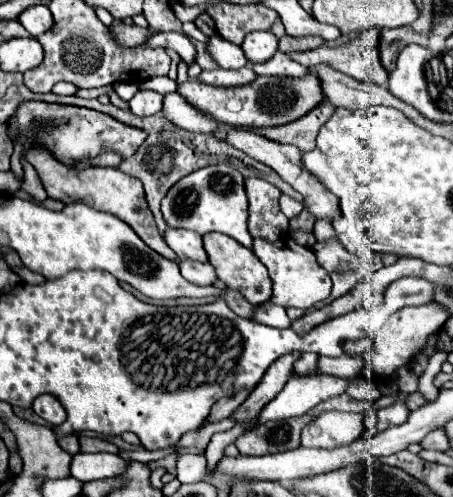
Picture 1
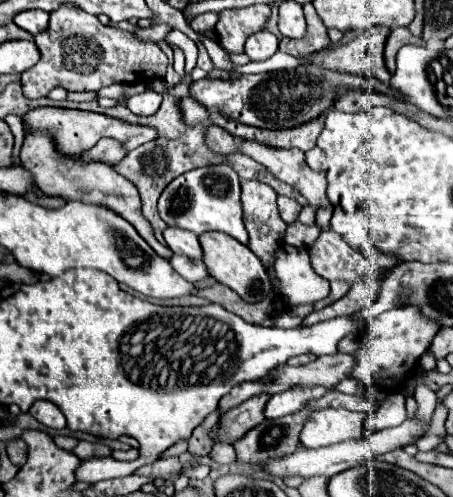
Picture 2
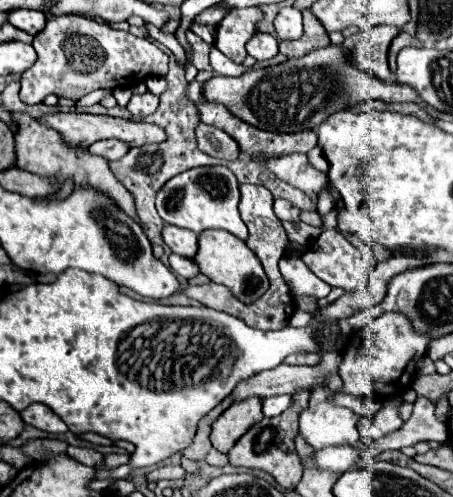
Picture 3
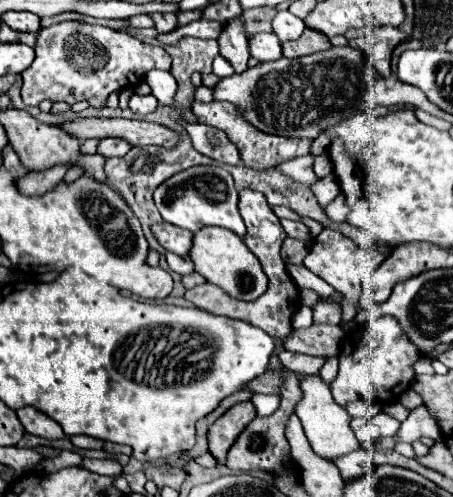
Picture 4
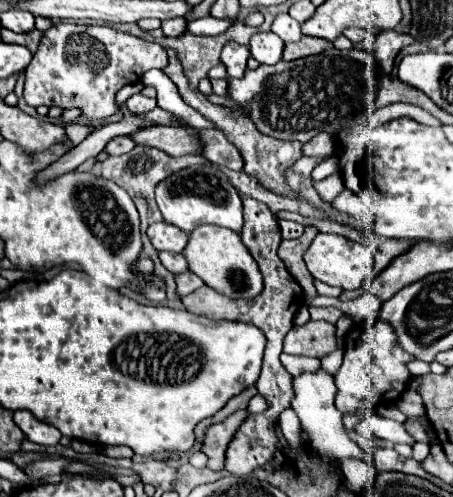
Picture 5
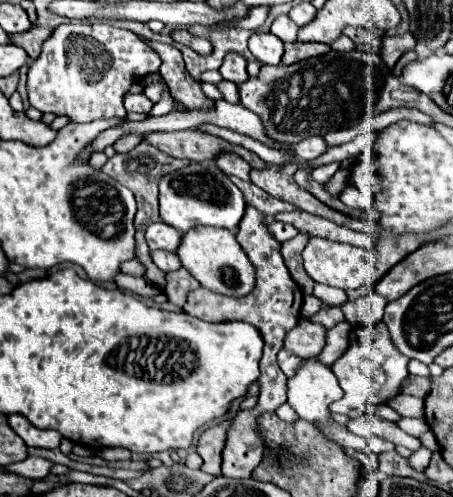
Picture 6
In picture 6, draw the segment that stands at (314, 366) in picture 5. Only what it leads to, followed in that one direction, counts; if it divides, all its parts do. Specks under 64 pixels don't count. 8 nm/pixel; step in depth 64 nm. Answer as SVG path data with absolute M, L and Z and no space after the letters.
M280 350L280 354L278 354L278 364L280 364L280 368L282 368L282 372L288 376L288 378L292 378L294 376L294 372L296 372L296 368L300 368L300 364L302 364L304 360L302 358L298 358L298 356L294 356L292 352L288 352L288 350Z

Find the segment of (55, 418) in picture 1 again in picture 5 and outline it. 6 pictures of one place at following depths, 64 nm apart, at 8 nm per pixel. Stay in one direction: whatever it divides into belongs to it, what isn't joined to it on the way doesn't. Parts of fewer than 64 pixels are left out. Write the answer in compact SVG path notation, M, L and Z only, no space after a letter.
M16 410L14 420L20 426L20 430L26 434L26 438L32 442L52 446L52 444L58 444L62 438L58 428L52 428L52 424L44 424L36 420L36 416L32 416L32 412L28 410Z

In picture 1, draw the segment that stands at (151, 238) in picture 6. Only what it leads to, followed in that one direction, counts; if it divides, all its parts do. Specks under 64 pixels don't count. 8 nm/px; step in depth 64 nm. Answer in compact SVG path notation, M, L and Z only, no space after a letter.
M168 228L164 232L164 238L168 240L168 246L178 254L180 260L188 258L196 262L208 262L208 254L204 252L204 242L198 232Z

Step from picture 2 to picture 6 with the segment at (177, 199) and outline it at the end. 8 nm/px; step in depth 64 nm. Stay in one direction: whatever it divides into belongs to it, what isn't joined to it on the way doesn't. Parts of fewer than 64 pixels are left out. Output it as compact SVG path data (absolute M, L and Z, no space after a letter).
M190 164L160 180L160 218L182 232L188 232L198 224L236 230L244 216L244 208L246 200L242 192L238 192L226 174L218 172L218 168L210 164Z

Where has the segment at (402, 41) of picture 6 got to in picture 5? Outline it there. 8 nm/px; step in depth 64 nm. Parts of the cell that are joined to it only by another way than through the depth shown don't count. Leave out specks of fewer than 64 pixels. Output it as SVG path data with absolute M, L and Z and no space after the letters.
M382 30L376 36L376 44L374 44L372 54L376 56L382 70L386 74L390 74L394 58L400 52L400 48L404 48L406 44L412 44L412 42L414 42L414 38L410 34L402 34L402 32L396 32L396 30Z

